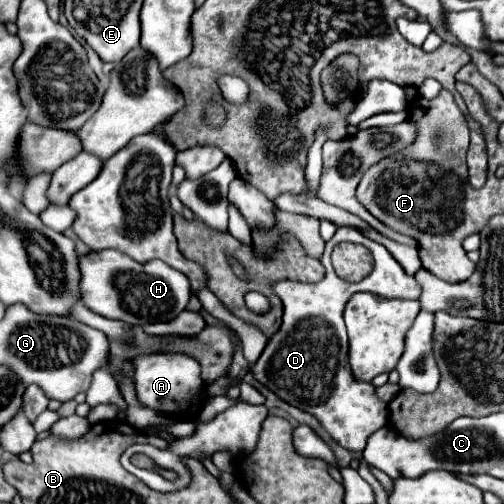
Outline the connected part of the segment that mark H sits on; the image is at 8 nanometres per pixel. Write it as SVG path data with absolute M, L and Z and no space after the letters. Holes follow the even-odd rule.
M114 249L90 251L78 257L80 267L80 301L94 313L106 319L120 319L130 325L144 325L156 321L170 321L184 311L190 299L190 281L184 273L168 267L164 261L136 263L128 255ZM116 275L118 285L116 285Z

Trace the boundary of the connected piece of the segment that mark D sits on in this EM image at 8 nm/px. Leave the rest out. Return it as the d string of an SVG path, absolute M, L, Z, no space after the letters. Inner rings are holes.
M338 227L334 237L326 243L322 265L326 275L320 283L298 283L278 281L272 289L284 303L284 317L280 329L270 337L260 359L252 367L254 377L274 391L282 401L314 415L324 431L342 447L350 451L364 451L366 441L372 433L388 423L390 411L376 395L372 383L360 383L352 377L348 365L348 337L342 319L342 311L348 299L356 291L374 291L386 299L418 299L420 287L414 277L406 275L394 257L384 251L382 245L364 237L358 229ZM340 241L360 243L370 249L374 257L374 269L368 277L358 283L348 283L336 277L330 265L330 253Z

